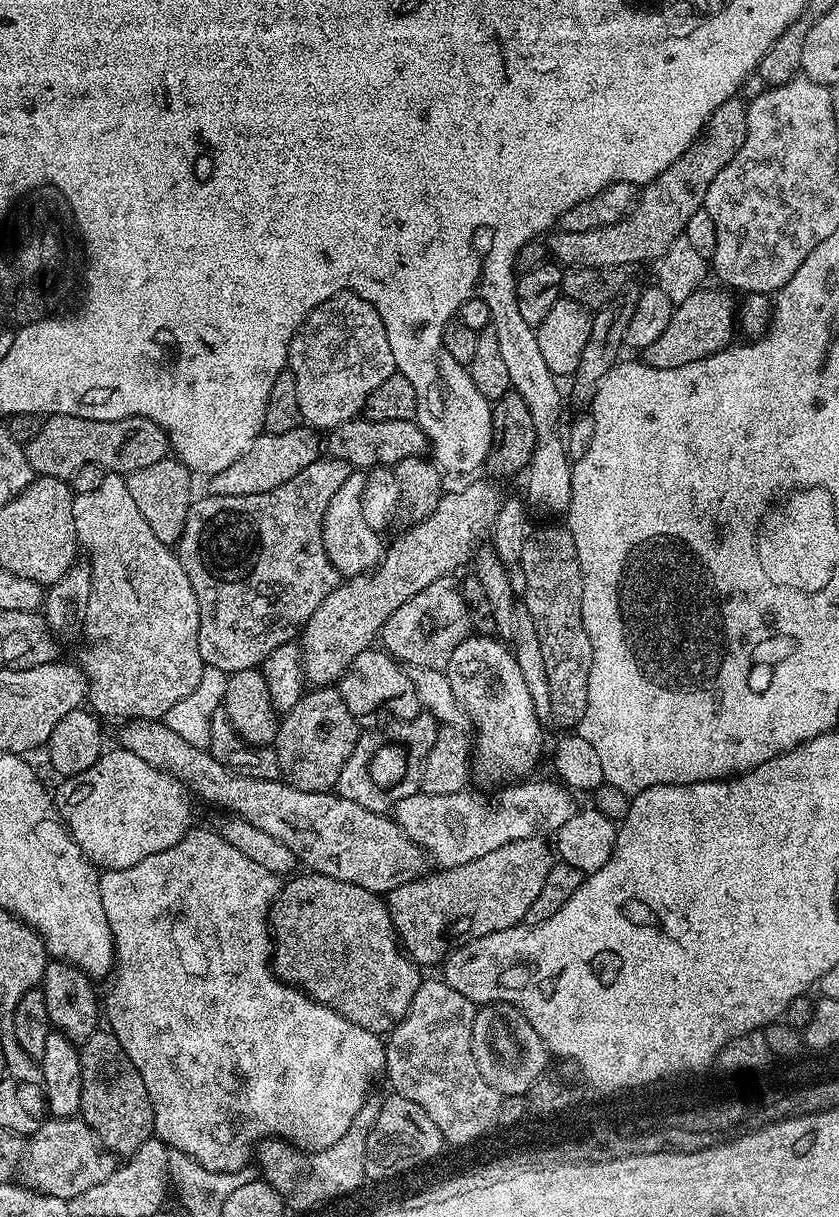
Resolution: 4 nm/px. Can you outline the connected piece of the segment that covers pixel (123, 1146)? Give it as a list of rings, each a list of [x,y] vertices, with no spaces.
[[[98,1030],[79,1045],[82,1062],[82,1102],[79,1115],[95,1130],[103,1144],[117,1157],[135,1154],[145,1142],[153,1139],[154,1110],[142,1074],[134,1070],[130,1054],[110,1030]]]

